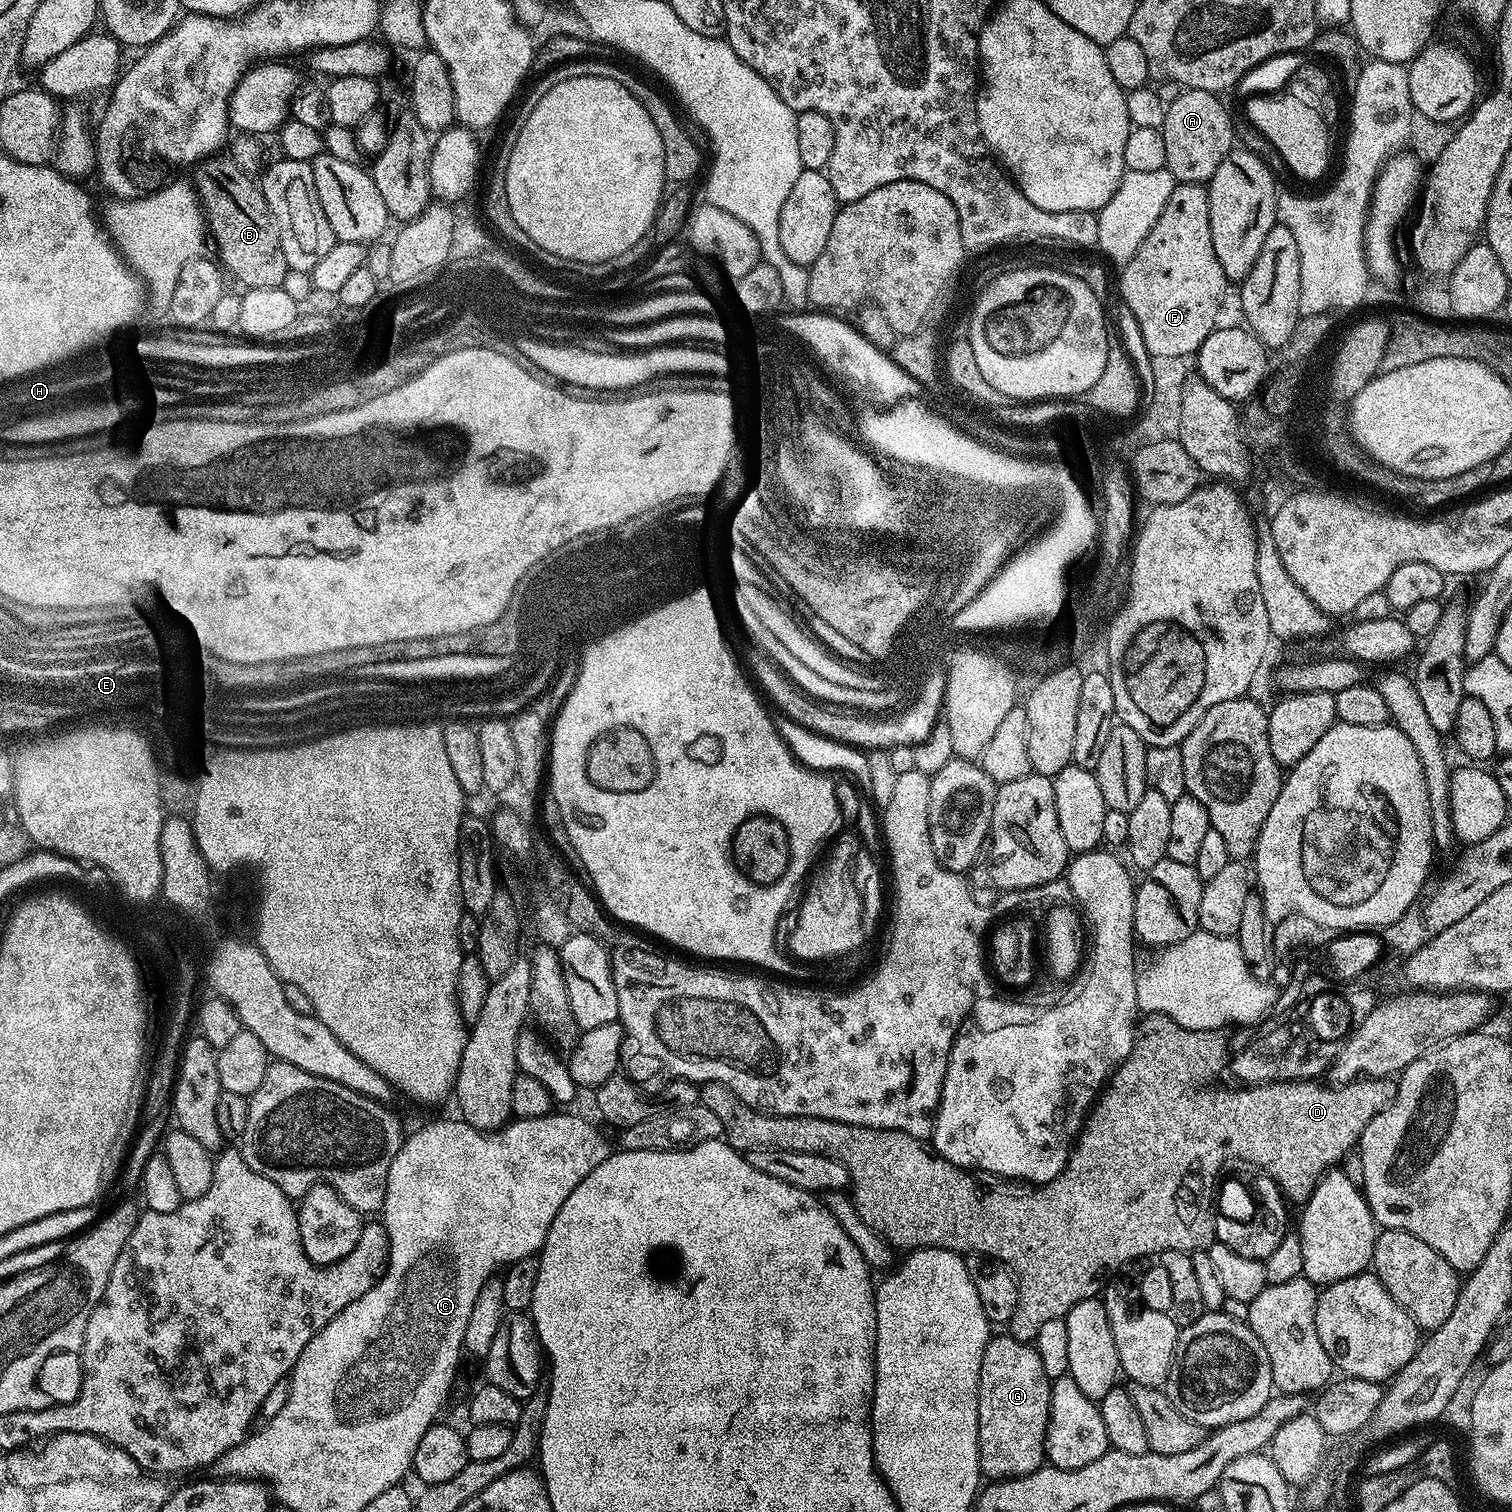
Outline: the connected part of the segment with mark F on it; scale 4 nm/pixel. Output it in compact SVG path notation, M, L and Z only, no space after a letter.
M1177 183L1174 194L1138 254L1123 265L1119 299L1138 318L1142 342L1152 357L1173 354L1191 357L1200 351L1202 342L1218 326L1224 291L1230 288L1224 267L1214 254L1210 238L1208 189L1203 184Z

